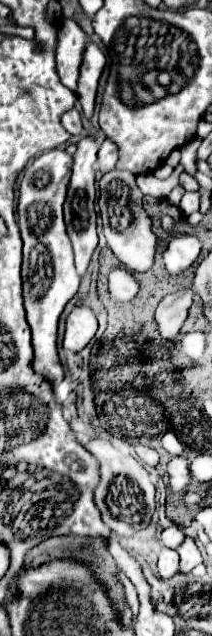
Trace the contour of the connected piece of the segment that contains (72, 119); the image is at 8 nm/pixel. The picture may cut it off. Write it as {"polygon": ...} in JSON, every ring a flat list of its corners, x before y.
{"polygon":[[71,109,71,111,67,111,67,113,61,117,61,121,63,121,63,127,65,127,67,131,71,131,71,133,75,133,75,135,83,133,81,113,79,113,77,109]]}

